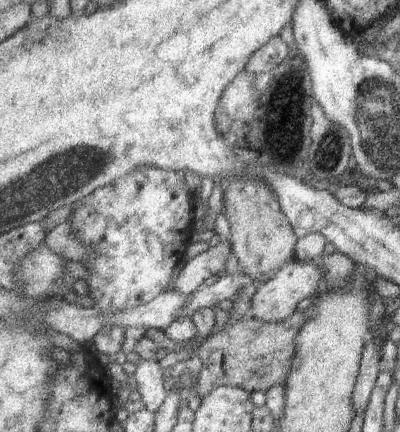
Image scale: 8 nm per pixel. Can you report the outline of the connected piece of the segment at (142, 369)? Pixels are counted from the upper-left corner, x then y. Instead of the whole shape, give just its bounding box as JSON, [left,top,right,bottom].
[134,360,168,413]

